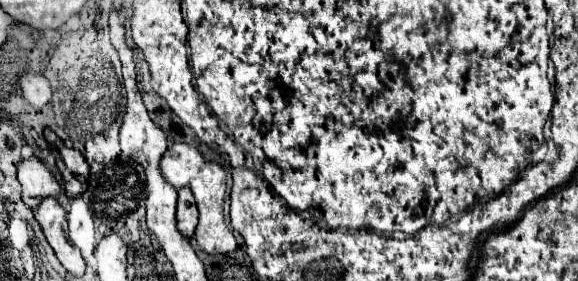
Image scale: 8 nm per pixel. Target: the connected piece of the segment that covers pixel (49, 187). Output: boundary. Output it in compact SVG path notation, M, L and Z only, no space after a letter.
M30 157L20 163L18 181L22 185L22 201L28 207L36 207L42 199L58 195L58 187L52 181L52 173L38 157Z

